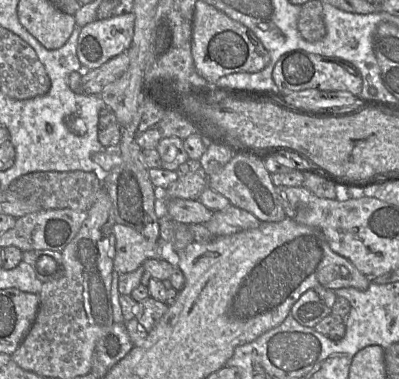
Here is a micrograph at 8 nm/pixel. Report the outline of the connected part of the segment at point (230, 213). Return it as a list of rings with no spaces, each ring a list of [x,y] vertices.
[[[233,205],[213,212],[212,218],[204,225],[214,236],[231,235],[257,228],[261,221],[253,214]]]

